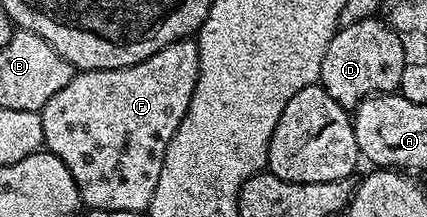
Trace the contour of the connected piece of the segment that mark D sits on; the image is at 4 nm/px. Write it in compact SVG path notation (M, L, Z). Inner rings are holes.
M381 17L355 21L355 25L338 29L331 45L327 45L327 53L323 53L320 86L325 87L327 93L331 93L331 97L335 97L335 101L339 101L339 105L343 105L346 109L357 108L370 95L396 92L399 77L403 77L403 69L407 62L404 42L406 43L406 40Z

